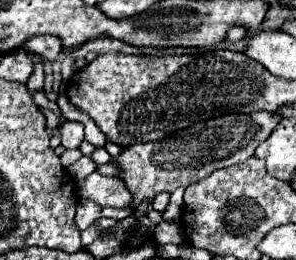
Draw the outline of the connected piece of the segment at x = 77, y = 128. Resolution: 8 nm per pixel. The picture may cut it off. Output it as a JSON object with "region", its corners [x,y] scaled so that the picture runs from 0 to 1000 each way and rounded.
{"region":[[[220,465],[213,481],[199,481],[199,504],[206,504],[206,558],[220,573],[260,573],[267,550],[280,542],[280,481],[274,473]]]}

